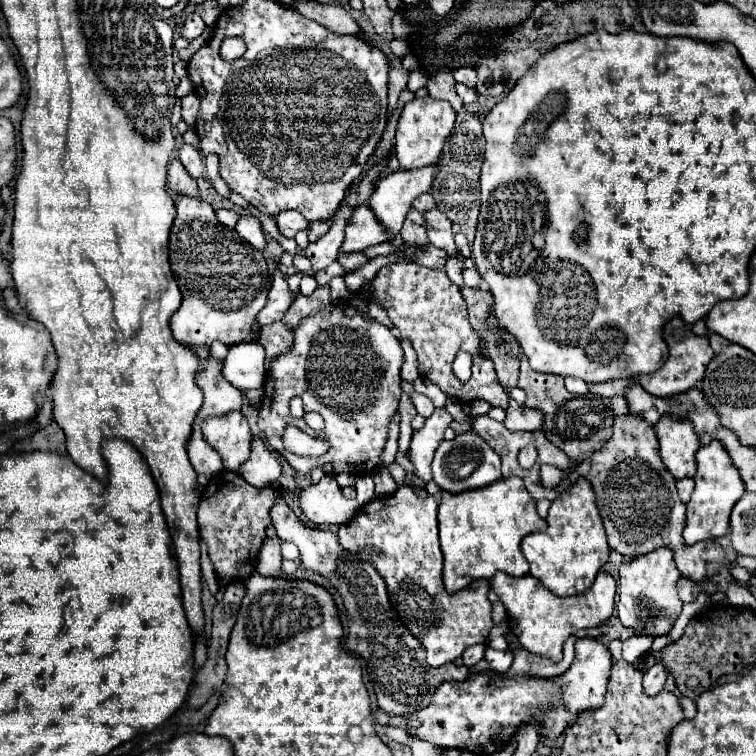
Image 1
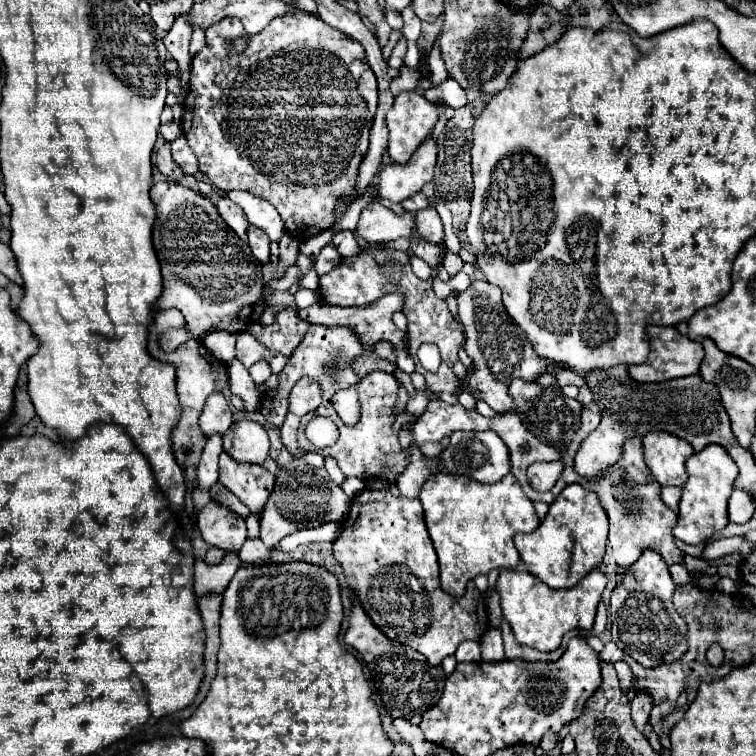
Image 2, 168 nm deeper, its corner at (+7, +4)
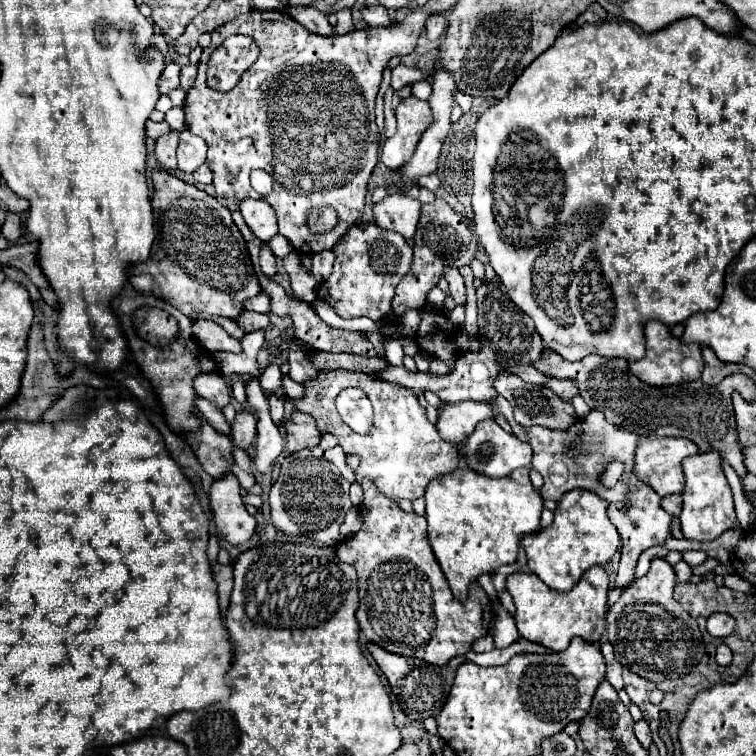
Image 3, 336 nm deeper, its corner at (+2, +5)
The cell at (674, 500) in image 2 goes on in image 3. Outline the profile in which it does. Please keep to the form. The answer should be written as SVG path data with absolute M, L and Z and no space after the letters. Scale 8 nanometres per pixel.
M673 494L673 496L665 496L661 498L661 506L667 514L671 516L679 516L681 514L681 496L679 494Z

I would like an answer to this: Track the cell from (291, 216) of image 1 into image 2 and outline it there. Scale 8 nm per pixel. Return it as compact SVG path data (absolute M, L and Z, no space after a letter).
M228 191L226 197L234 201L248 217L248 221L256 227L260 227L272 241L278 241L284 231L284 221L280 219L280 213L264 199L244 193L244 191Z

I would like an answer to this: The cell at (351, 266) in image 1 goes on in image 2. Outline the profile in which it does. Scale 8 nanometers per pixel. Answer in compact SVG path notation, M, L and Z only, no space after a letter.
M328 243L322 251L320 251L320 255L316 257L316 263L314 263L314 269L318 271L318 275L324 275L324 273L328 273L328 271L332 271L334 267L338 267L342 263L342 257L340 257L340 253L336 251L336 247L332 245L332 243Z

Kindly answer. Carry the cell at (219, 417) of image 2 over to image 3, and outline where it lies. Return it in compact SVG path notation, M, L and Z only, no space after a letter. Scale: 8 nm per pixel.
M201 372L201 374L197 374L197 380L193 380L193 388L199 396L207 398L209 402L213 402L219 408L223 408L231 400L229 386L219 372Z

